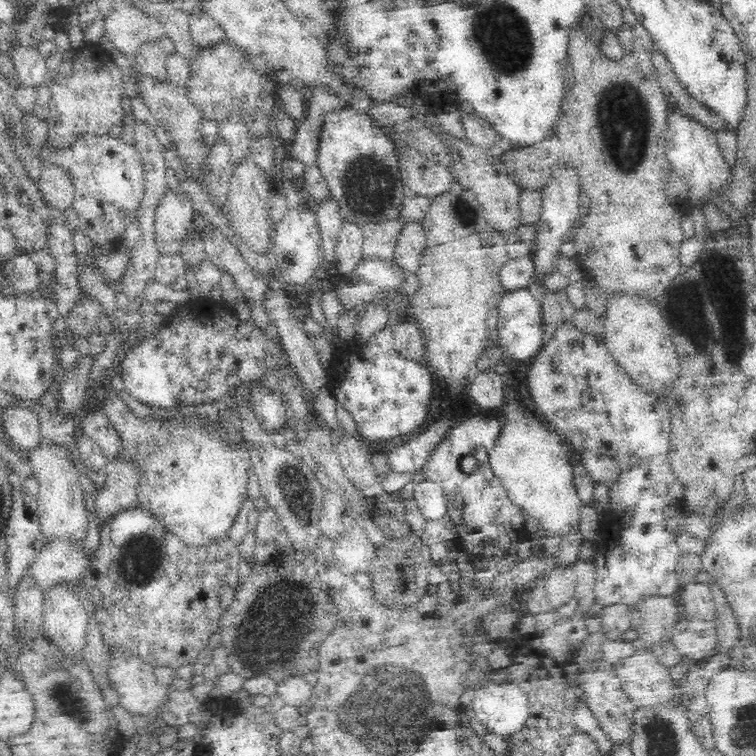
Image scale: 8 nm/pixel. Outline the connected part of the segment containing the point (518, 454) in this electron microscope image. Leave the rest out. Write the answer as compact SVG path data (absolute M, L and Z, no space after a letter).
M508 395L506 404L501 408L500 419L504 422L504 430L498 437L494 448L489 452L491 469L500 482L506 487L510 500L521 508L526 516L534 516L539 520L538 538L547 536L564 536L570 532L570 526L580 524L580 508L584 504L579 499L574 486L573 465L570 463L569 447L552 429L548 428L540 416L528 411L516 395Z

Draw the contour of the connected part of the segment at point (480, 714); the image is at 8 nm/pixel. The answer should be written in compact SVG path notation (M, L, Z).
M492 679L484 680L477 688L470 706L478 723L484 725L488 733L497 736L510 737L524 729L530 718L530 705L527 694L512 681L497 682Z

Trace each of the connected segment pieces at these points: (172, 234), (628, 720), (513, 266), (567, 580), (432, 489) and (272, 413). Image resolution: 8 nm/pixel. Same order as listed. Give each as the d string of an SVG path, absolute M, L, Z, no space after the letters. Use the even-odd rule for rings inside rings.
M169 187L155 212L155 246L161 254L181 254L190 224L197 218L190 197Z
M602 660L598 664L591 664L582 669L582 690L585 694L585 702L598 719L600 727L607 738L612 742L614 749L618 747L630 747L636 736L634 733L635 707L622 690L620 680L614 670L614 666Z
M531 254L527 256L508 259L501 268L499 279L507 291L533 287L534 261Z
M560 566L553 568L547 576L546 586L547 600L552 610L557 610L560 606L568 603L574 598L577 576L574 574L572 566Z
M417 479L413 488L413 496L428 521L437 521L447 515L447 498L444 489L435 482Z
M254 388L251 402L255 417L268 434L278 432L280 426L291 424L289 408L278 394L266 388Z

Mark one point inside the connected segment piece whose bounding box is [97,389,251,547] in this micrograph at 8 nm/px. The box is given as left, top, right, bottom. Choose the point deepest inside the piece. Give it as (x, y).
(194, 484)

